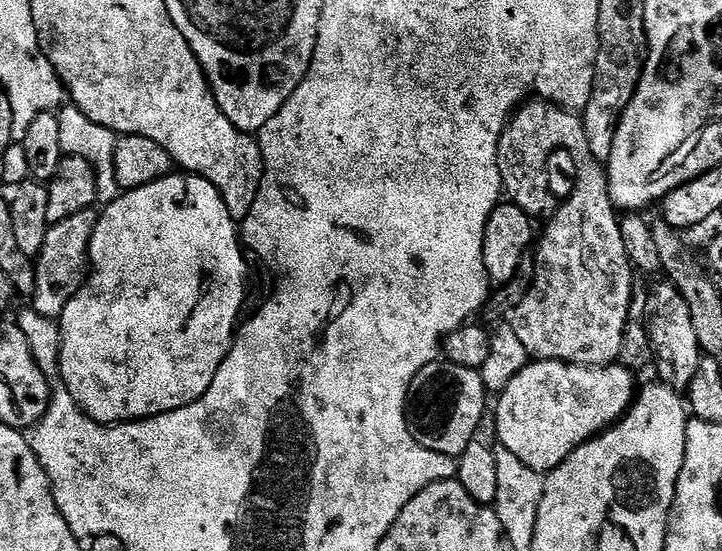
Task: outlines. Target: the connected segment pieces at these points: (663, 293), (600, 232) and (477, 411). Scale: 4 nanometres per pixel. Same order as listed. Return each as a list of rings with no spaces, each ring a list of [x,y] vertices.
[[[661,282],[661,284],[652,284],[648,293],[648,315],[646,325],[648,324],[648,340],[652,343],[652,356],[656,359],[656,372],[659,383],[667,384],[675,392],[683,393],[694,382],[694,374],[698,374],[698,362],[701,358],[700,343],[698,334],[694,334],[694,322],[690,322],[690,306],[686,306],[682,294],[673,284]]]
[[[550,103],[540,106],[544,108],[538,109],[537,112],[528,107],[521,106],[516,109],[498,142],[496,165],[500,171],[503,195],[528,216],[539,218],[544,212],[544,203],[550,200],[547,160],[552,152],[558,150],[572,154],[577,166],[577,182],[573,193],[553,214],[544,237],[541,240],[539,237],[535,245],[536,273],[533,284],[522,304],[512,313],[510,325],[528,351],[529,357],[537,360],[561,360],[563,364],[585,364],[588,368],[603,368],[604,365],[615,364],[621,359],[624,331],[630,326],[628,311],[632,304],[634,283],[634,269],[626,254],[618,212],[610,198],[607,169],[591,153],[583,119],[575,111]]]
[[[447,362],[426,364],[408,381],[408,401],[404,404],[408,432],[426,450],[459,458],[477,439],[476,431],[484,420],[484,397],[483,378],[477,369]]]

